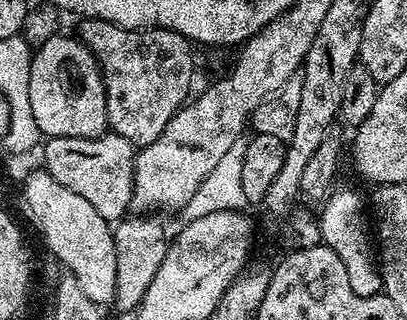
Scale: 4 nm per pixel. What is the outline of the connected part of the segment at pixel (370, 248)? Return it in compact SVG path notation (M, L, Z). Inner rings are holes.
M338 189L325 198L326 206L322 209L322 217L317 218L321 244L332 247L344 263L344 272L348 274L348 283L352 291L361 297L371 297L383 292L379 254L376 252L375 238L372 236L371 218L367 206L362 206L362 197L354 189Z

